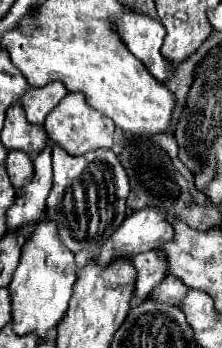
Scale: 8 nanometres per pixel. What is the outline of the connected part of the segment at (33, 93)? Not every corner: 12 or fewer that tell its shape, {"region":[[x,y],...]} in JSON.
{"region":[[59,82],[21,98],[31,124],[43,124],[67,90]]}

